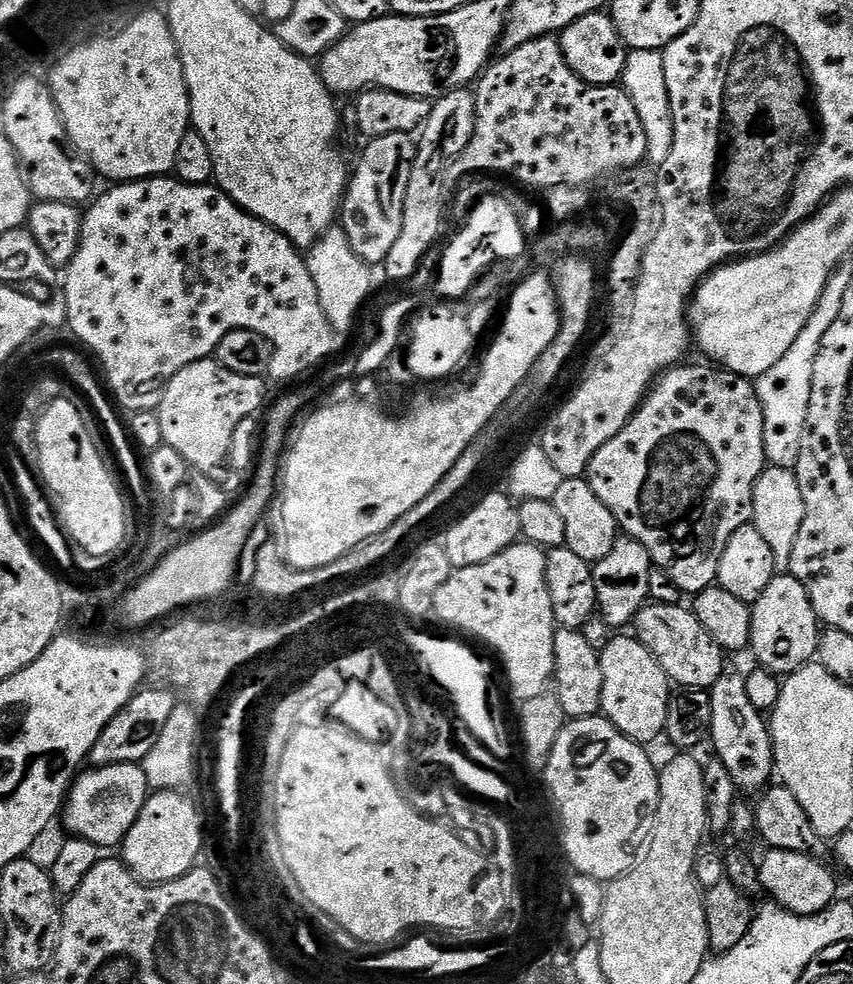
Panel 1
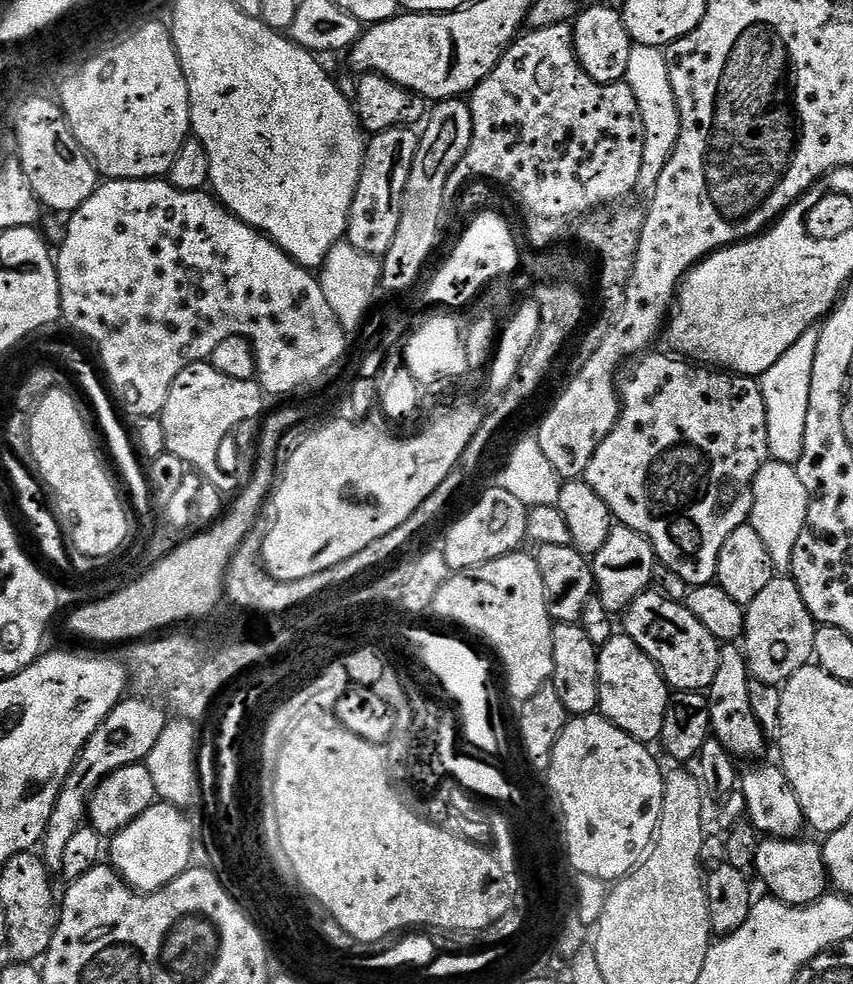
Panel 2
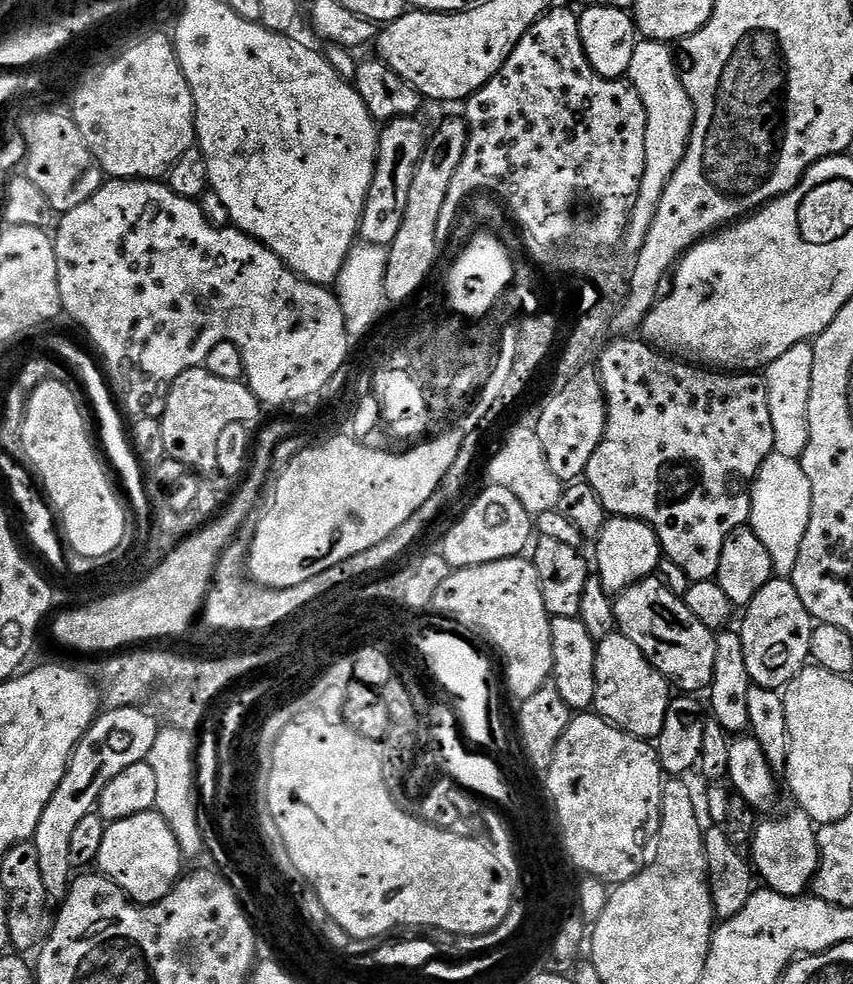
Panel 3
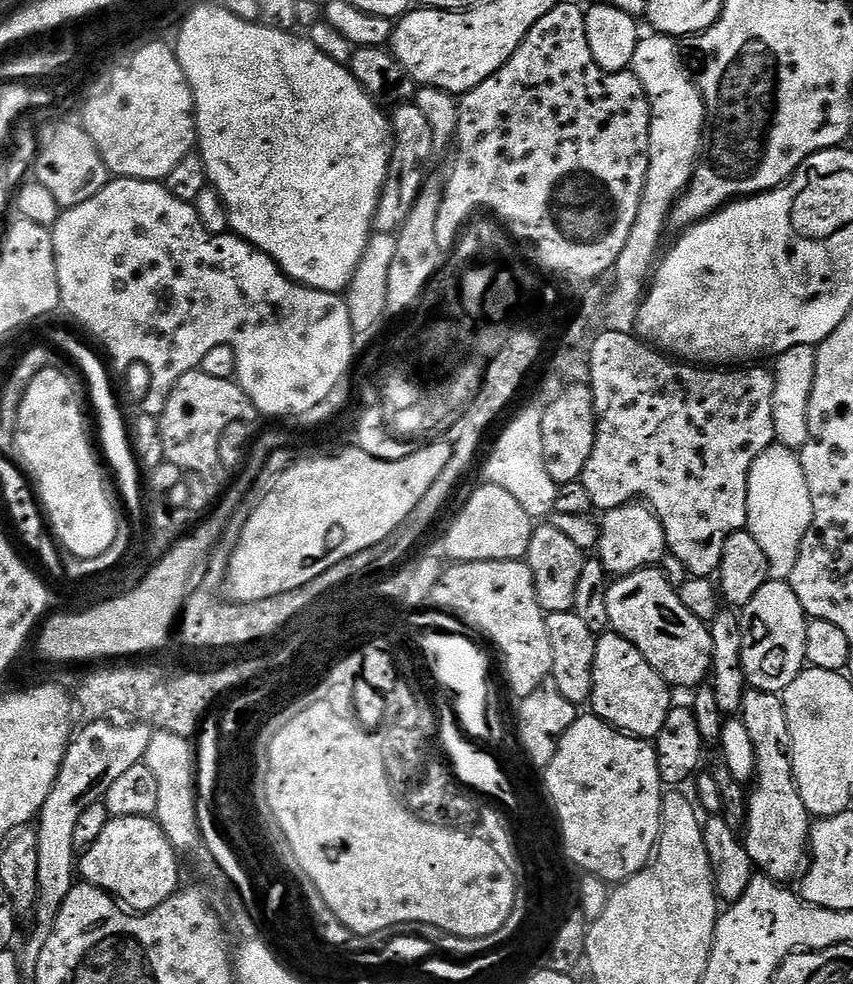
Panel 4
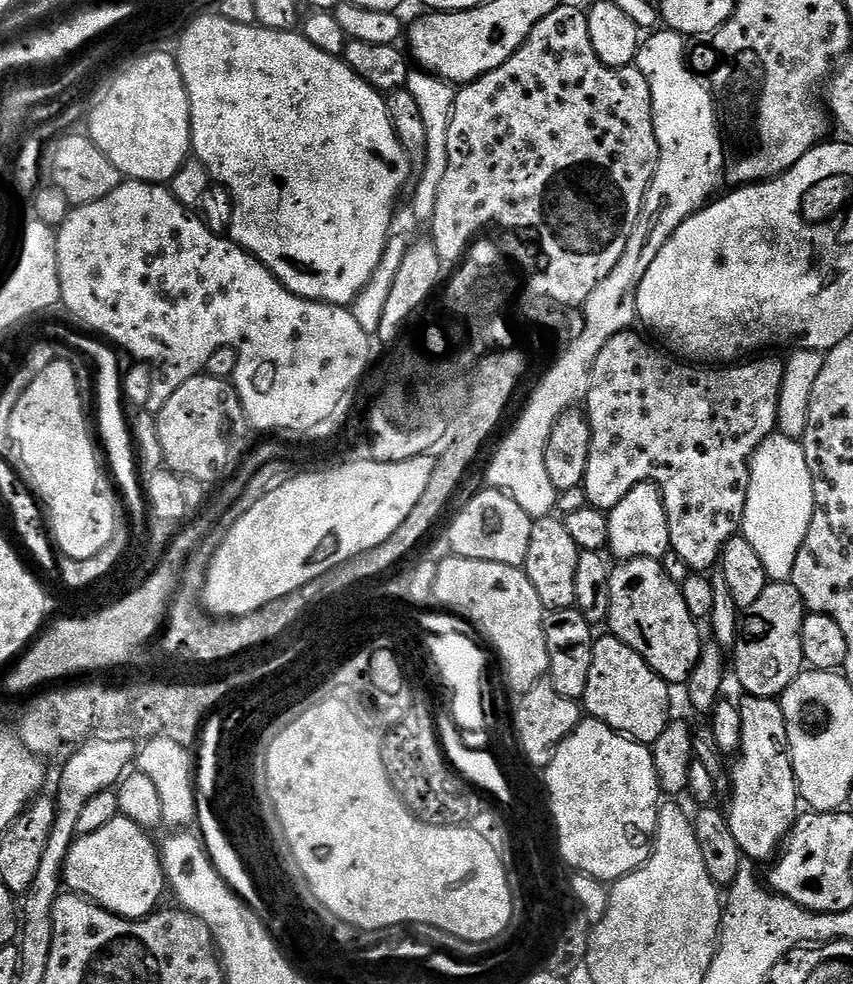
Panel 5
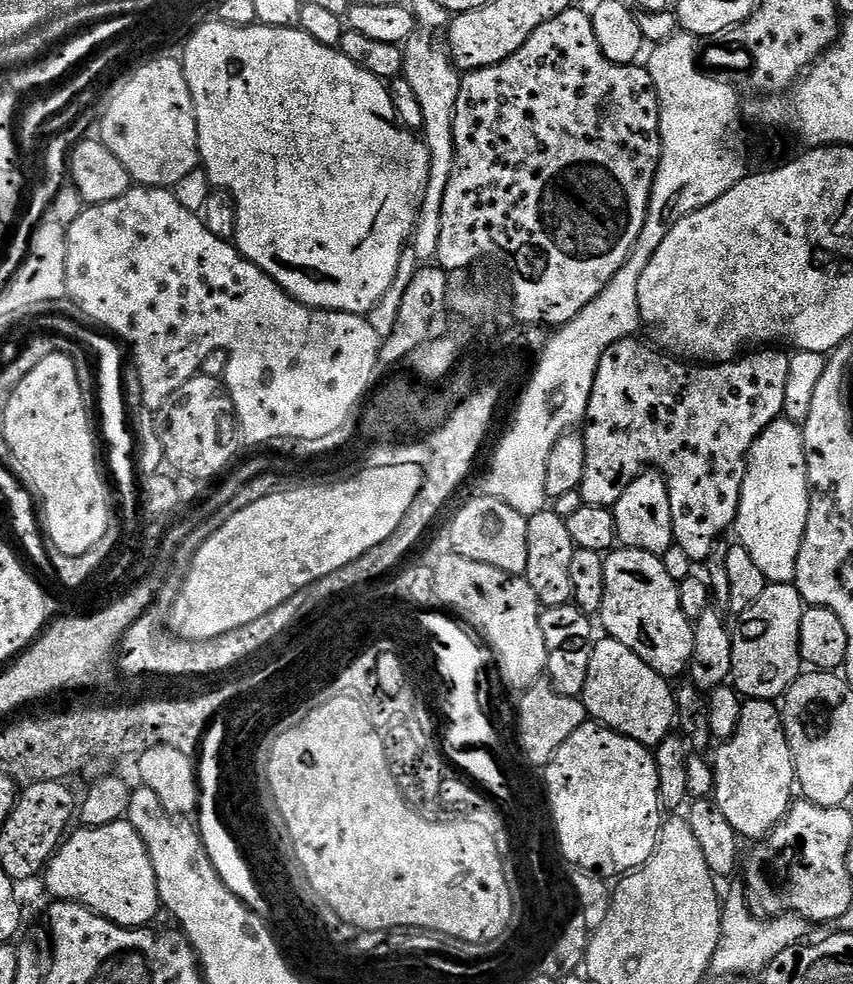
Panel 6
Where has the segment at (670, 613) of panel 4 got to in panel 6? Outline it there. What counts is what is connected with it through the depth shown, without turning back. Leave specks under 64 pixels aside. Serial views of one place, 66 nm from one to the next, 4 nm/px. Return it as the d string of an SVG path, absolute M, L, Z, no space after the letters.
M623 546L609 551L604 556L604 593L598 619L611 639L634 650L658 675L673 678L687 669L694 648L693 621L682 610L677 581L666 574L661 557Z

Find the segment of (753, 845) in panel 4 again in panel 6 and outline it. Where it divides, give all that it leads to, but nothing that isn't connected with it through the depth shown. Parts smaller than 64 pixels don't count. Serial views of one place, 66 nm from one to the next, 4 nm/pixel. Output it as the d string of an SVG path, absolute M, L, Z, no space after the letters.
M745 699L740 705L740 721L734 734L730 739L723 741L719 747L715 749L716 757L711 757L710 760L716 783L714 799L718 810L722 810L726 822L734 826L737 836L748 842L759 842L788 812L794 802L792 788L794 792L797 787L796 767L792 761L788 735L784 732L784 717L781 709L770 700Z

